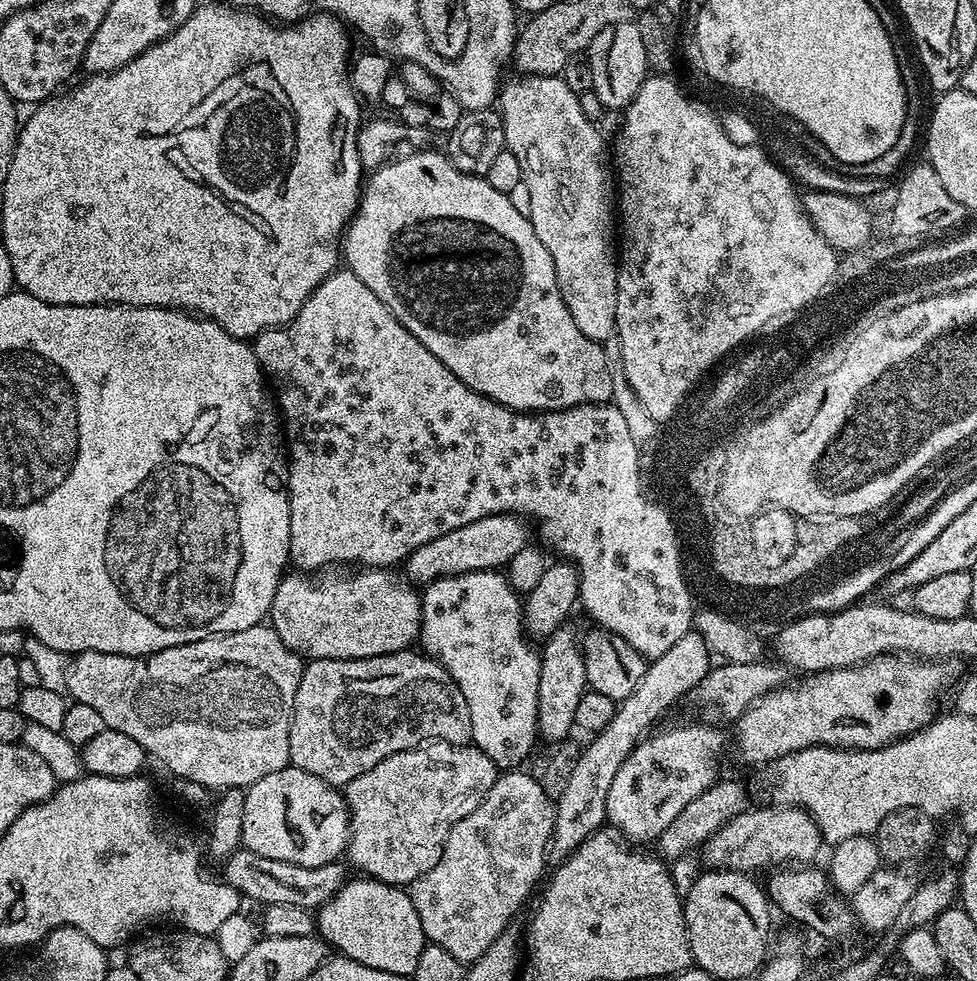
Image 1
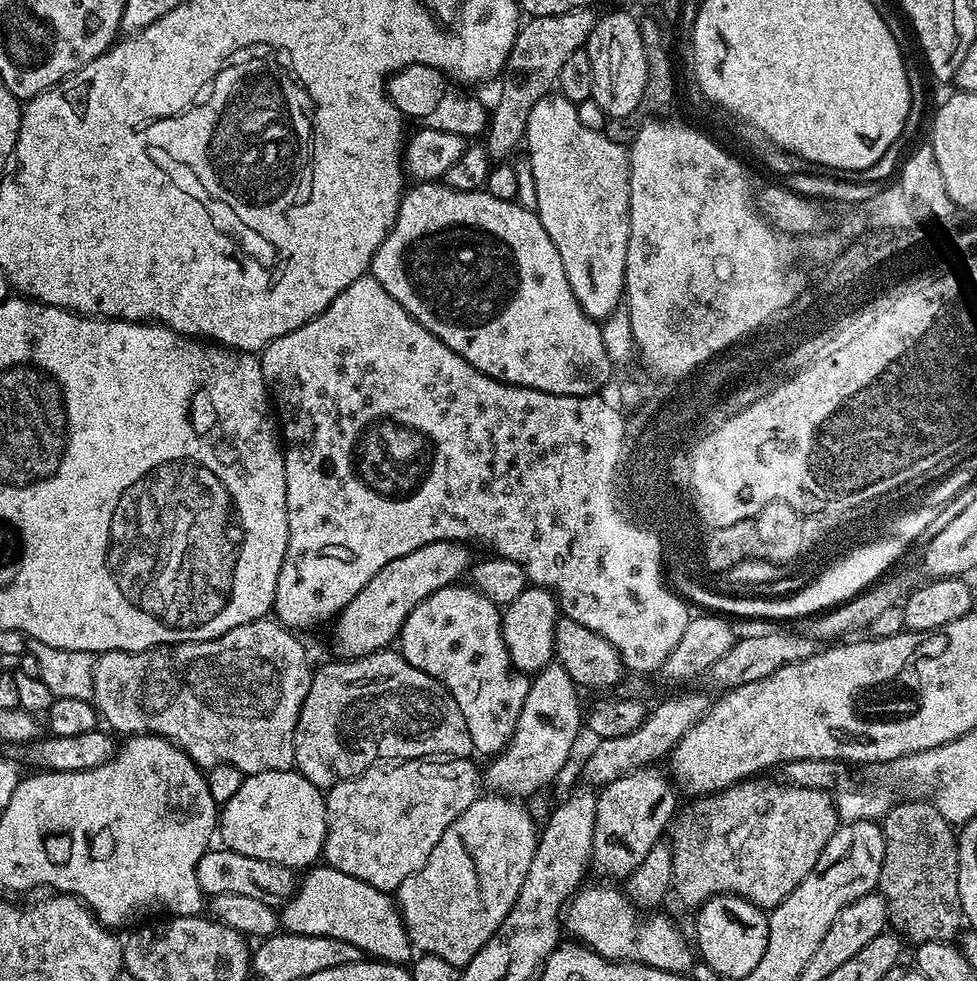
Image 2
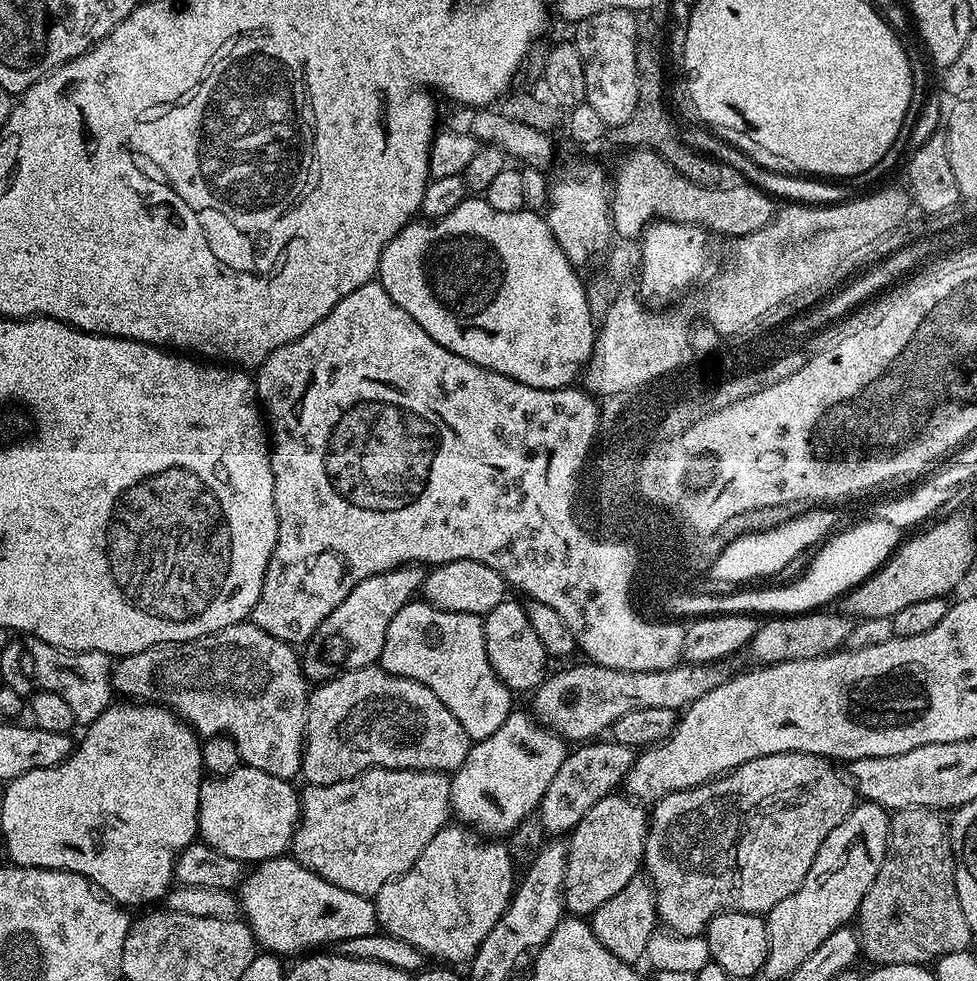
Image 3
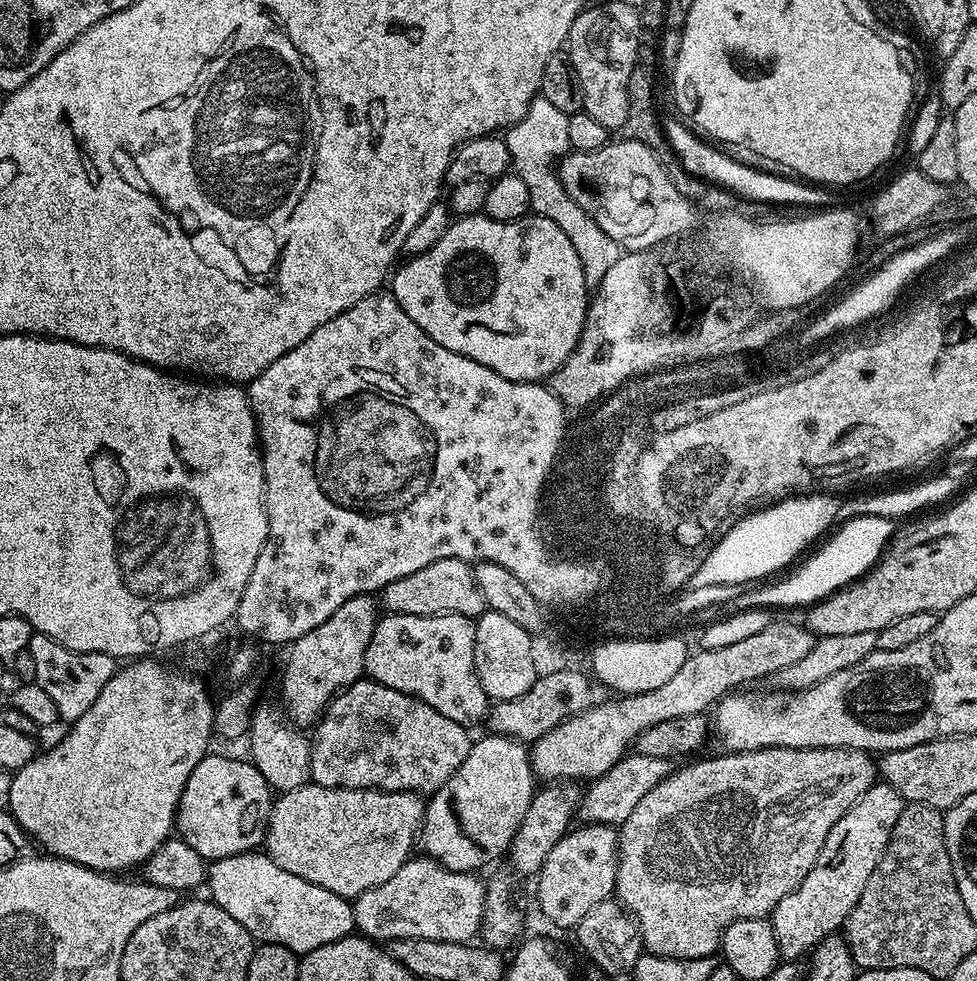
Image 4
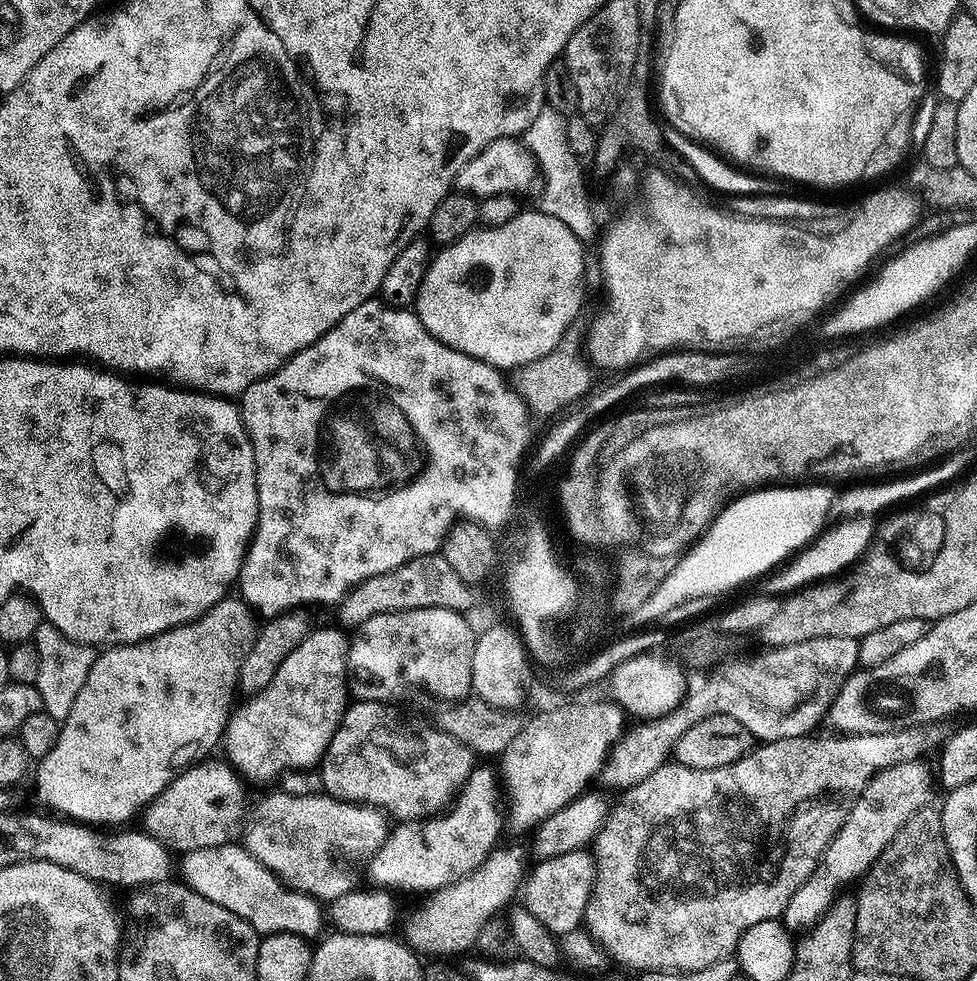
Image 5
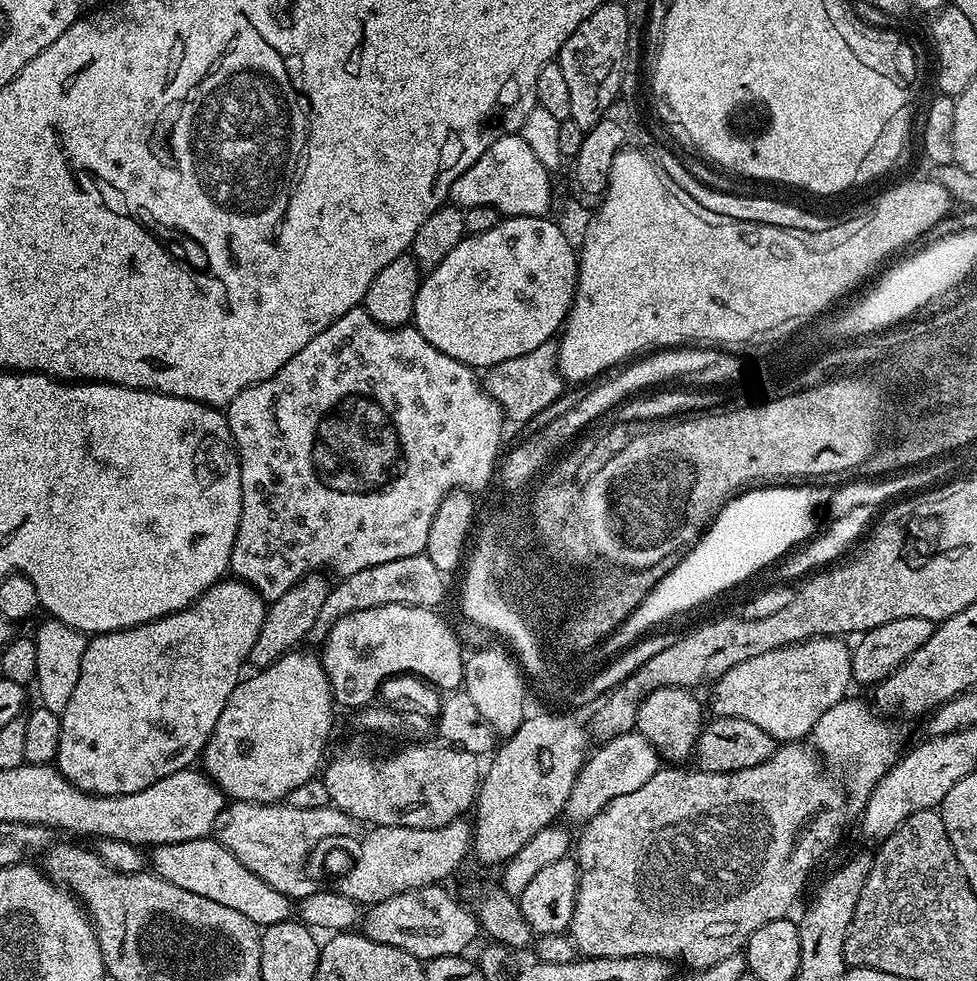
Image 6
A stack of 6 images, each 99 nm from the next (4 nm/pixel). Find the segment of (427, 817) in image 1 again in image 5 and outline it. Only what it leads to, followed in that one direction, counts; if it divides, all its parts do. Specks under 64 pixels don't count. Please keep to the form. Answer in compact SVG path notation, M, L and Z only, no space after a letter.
M279 790L273 791L273 796L268 796L256 809L251 809L250 819L247 821L246 827L243 829L244 840L242 839L242 847L248 851L251 856L256 858L262 866L266 866L266 870L270 870L277 876L284 887L293 888L299 892L304 893L306 896L314 896L321 902L331 902L337 900L342 894L352 891L354 887L354 881L352 881L352 868L347 864L344 859L348 860L361 860L361 862L367 862L371 860L372 856L378 851L384 844L384 839L390 834L390 820L385 813L381 812L378 808L371 808L369 804L351 804L345 800L336 800L333 796L327 794L321 794L319 796L291 796L285 792Z

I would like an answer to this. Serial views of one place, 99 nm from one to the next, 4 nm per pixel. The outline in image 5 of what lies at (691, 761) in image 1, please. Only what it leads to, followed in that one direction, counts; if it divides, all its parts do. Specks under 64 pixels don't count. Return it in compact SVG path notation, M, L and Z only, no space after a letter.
M579 848L566 854L558 854L554 858L546 858L539 861L535 866L537 868L533 872L531 869L527 873L526 883L522 888L522 896L524 892L523 903L530 910L530 914L534 914L534 918L538 918L538 922L542 922L542 926L546 926L553 934L572 932L581 927L584 924L586 906L592 897L592 887L596 881L596 862L593 853L584 848Z

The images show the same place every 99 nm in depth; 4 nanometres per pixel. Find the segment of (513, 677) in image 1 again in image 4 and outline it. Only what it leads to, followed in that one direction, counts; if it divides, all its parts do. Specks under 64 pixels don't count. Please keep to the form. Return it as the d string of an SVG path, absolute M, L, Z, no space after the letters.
M384 614L377 619L374 634L370 634L370 642L364 654L364 676L378 682L382 686L390 686L390 690L398 690L402 694L416 696L426 706L434 706L438 714L450 718L450 722L458 722L465 726L473 726L485 719L490 707L488 695L482 690L474 666L474 630L475 623L467 616L446 614L445 616L415 616L402 614L393 616Z

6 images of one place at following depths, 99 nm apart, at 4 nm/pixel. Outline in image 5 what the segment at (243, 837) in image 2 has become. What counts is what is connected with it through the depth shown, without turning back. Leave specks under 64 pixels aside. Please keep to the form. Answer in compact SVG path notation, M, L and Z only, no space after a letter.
M211 760L197 762L192 767L185 768L179 776L168 783L162 794L158 794L152 799L151 804L143 809L143 831L163 842L173 853L183 854L190 850L227 844L233 839L232 831L236 827L239 829L245 819L245 781L231 764L219 764L218 761Z

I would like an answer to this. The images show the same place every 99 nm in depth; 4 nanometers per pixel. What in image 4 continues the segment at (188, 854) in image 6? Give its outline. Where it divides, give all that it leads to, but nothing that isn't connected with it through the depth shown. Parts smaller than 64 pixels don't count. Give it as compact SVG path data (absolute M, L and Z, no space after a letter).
M260 850L211 861L206 868L207 888L212 903L226 910L260 944L286 946L286 950L303 954L354 932L352 905L345 897L282 870Z

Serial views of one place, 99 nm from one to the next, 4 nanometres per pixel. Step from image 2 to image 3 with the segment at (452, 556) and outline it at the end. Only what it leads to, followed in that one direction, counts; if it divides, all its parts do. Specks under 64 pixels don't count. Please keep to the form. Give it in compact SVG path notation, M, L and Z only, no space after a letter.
M405 566L358 582L358 586L346 594L346 602L342 602L342 606L338 606L312 635L306 648L308 657L305 655L302 660L305 677L312 682L323 682L332 679L343 668L373 667L382 654L382 642L386 642L386 630L394 614L423 589L425 575L423 567Z

